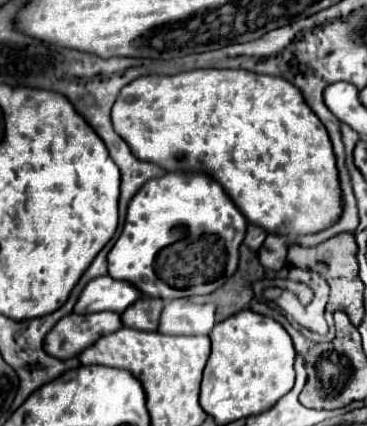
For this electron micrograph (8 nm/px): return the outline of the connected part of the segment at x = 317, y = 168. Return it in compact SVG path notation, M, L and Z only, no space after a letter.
M194 69L172 77L140 77L120 91L112 107L112 123L138 159L158 163L166 171L206 171L224 187L246 221L266 233L312 235L334 225L342 215L330 137L290 81L242 69Z

